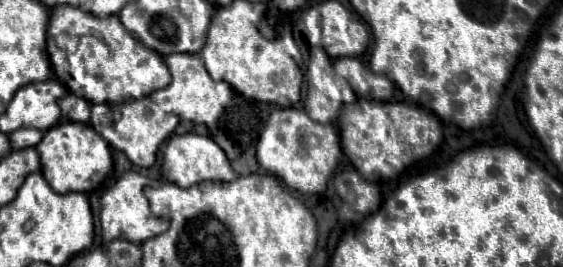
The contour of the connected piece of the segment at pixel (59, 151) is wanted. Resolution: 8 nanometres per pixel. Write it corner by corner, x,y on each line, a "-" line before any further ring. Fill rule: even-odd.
60,122
44,132
44,138
36,146
36,150
42,162
42,176
58,194
90,192
106,178
106,174
112,168
110,146
90,124

